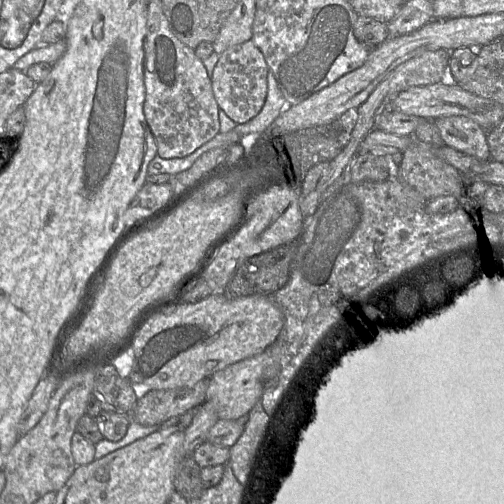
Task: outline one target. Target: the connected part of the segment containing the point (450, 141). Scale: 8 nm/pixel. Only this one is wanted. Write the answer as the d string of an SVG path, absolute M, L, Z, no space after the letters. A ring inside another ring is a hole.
M446 116L433 120L445 145L481 161L491 159L487 131L466 116Z

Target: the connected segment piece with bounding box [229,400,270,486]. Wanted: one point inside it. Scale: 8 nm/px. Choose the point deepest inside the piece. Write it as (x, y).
(242, 453)

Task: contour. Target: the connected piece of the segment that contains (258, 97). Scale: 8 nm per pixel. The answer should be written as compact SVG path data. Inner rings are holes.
M253 40L226 49L211 74L211 84L218 106L237 124L255 117L262 109L267 95L268 65Z

